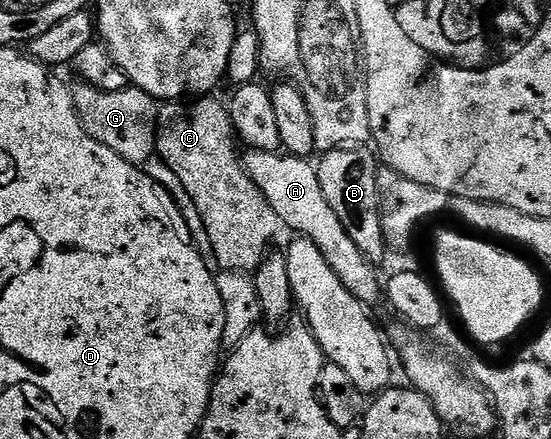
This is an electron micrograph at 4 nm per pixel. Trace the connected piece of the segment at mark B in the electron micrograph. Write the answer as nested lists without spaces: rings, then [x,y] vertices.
[[[345,146],[332,152],[323,153],[316,164],[318,182],[322,186],[322,194],[326,194],[326,202],[338,214],[342,226],[346,226],[346,234],[350,234],[350,242],[362,250],[366,259],[379,262],[386,253],[384,242],[384,218],[382,215],[382,197],[378,186],[378,160],[367,147]]]

